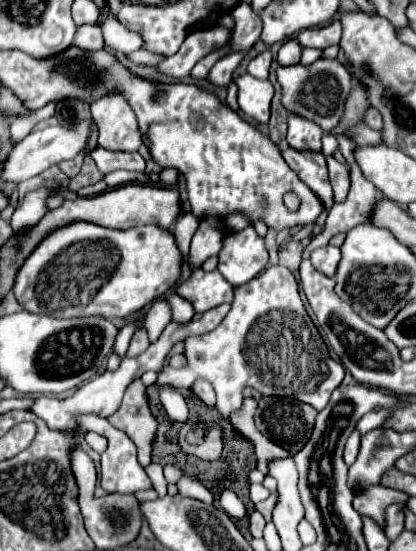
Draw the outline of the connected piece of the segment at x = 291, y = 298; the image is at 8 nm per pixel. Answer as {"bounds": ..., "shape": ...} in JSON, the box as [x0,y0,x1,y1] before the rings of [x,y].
{"bounds":[158,266,344,420],"shape":[[[270,266],[262,274],[258,274],[254,280],[250,280],[246,286],[240,286],[234,290],[234,302],[232,310],[226,314],[224,322],[202,336],[188,338],[186,342],[186,358],[188,364],[180,370],[163,369],[158,373],[158,386],[172,386],[172,388],[188,388],[190,384],[196,382],[196,378],[208,380],[216,392],[216,408],[224,420],[230,420],[232,414],[240,410],[243,403],[244,386],[252,386],[260,390],[260,394],[266,396],[294,396],[316,410],[322,410],[326,402],[330,400],[330,394],[334,388],[340,386],[344,380],[344,366],[334,362],[328,354],[328,348],[312,324],[310,316],[304,310],[300,292],[298,292],[298,282],[294,274],[284,268],[284,266]]]}

